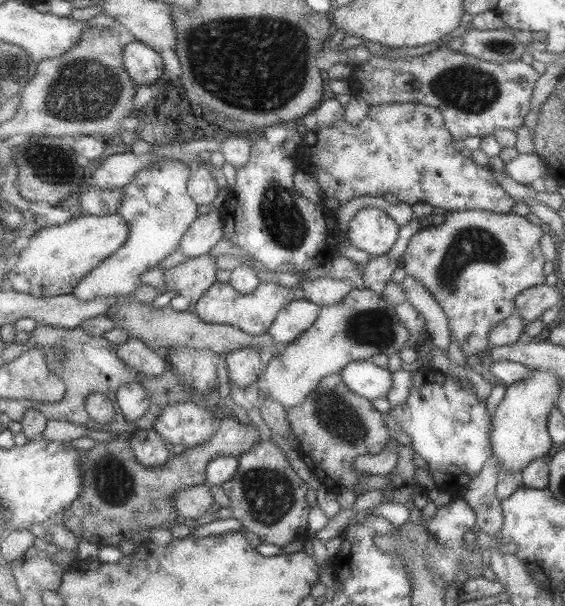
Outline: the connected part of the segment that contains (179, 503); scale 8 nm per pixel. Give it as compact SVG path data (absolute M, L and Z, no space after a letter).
M206 484L186 487L177 492L176 499L174 499L176 516L185 520L200 518L205 512L212 510L213 506L213 498Z

